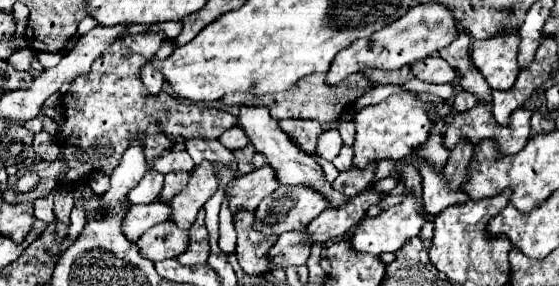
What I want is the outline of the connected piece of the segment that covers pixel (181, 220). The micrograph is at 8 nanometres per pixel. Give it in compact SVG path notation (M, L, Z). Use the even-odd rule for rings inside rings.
M201 162L193 170L181 194L173 196L167 202L167 206L171 206L169 220L173 220L181 230L189 230L193 220L197 218L197 212L217 192L217 188L219 188L219 178L215 174L215 166L211 162Z

